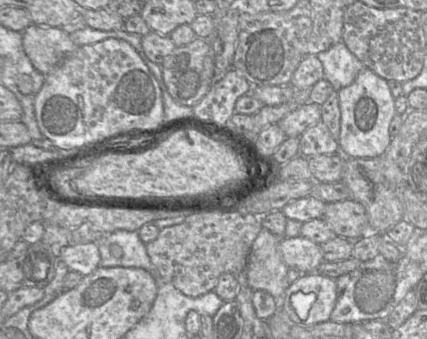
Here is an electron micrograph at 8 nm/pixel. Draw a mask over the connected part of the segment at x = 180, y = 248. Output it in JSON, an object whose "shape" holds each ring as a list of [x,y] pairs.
{"shape":[[[204,211],[187,216],[183,223],[162,229],[158,237],[146,244],[147,253],[161,277],[189,297],[213,291],[224,273],[235,276],[246,270],[252,244],[262,229],[260,216],[239,211]]]}

